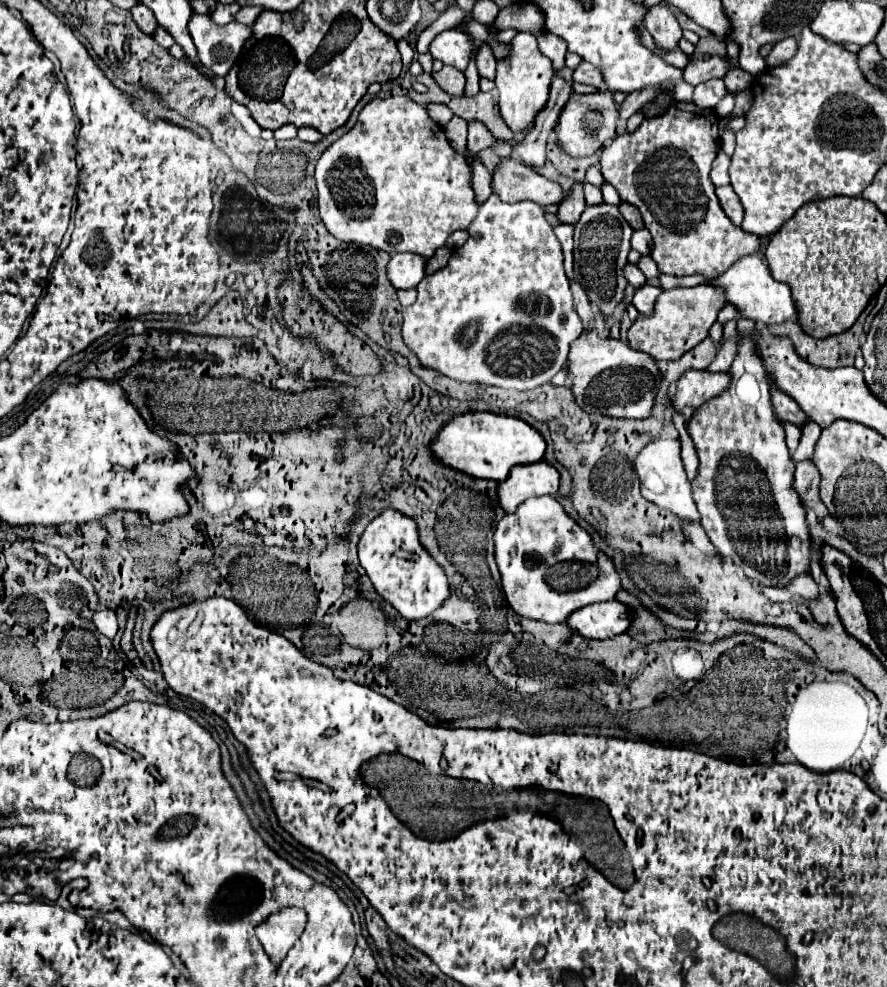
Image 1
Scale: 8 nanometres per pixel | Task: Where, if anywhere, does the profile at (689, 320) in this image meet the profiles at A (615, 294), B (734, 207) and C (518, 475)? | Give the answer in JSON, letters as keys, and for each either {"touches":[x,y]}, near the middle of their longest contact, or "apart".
{"A":"apart","B":"apart","C":"apart"}

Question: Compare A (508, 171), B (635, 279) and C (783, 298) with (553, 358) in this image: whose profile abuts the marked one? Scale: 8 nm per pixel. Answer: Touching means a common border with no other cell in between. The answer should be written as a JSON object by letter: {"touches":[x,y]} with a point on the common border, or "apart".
{"A":{"touches":[517,201]},"B":"apart","C":"apart"}

